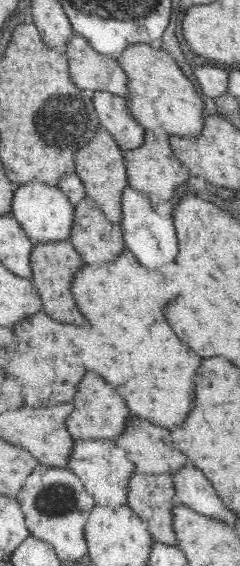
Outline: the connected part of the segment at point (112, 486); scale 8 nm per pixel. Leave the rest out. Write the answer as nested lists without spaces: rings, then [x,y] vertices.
[[[74,438],[65,465],[80,478],[82,487],[94,499],[94,503],[110,506],[127,504],[128,479],[136,469],[134,463],[128,459],[126,451],[119,448],[113,440]]]

